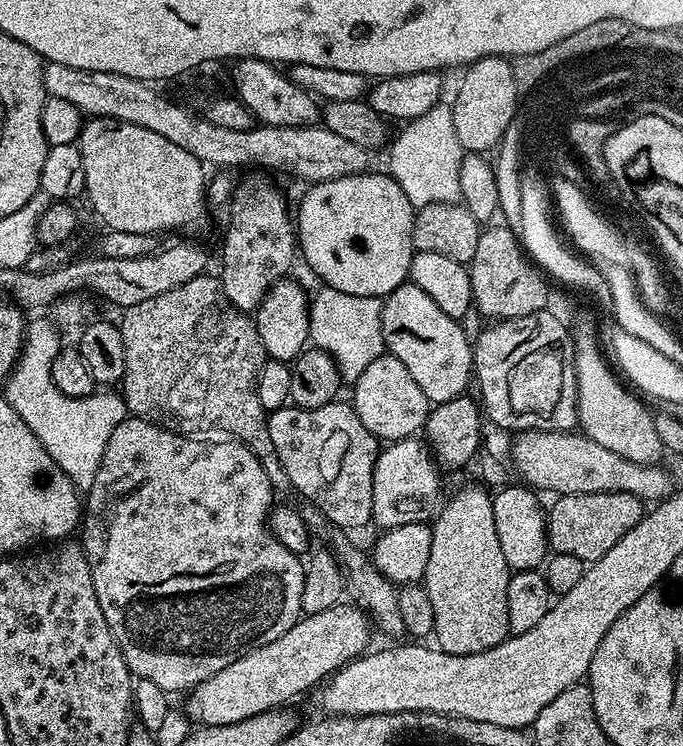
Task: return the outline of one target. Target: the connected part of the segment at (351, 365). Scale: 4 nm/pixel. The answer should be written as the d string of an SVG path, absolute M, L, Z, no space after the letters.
M327 286L319 289L317 296L313 295L308 309L308 338L315 347L329 352L336 360L340 368L341 377L345 381L355 382L374 362L374 358L385 355L384 339L382 338L382 318L380 317L380 306L382 303L379 296L355 296L354 294L342 294L342 290L334 290Z

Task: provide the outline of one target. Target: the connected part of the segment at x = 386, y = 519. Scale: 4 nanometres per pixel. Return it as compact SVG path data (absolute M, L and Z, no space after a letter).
M409 438L389 443L376 457L372 483L372 524L380 530L397 528L403 524L418 524L433 519L432 503L440 496L440 475L427 443Z

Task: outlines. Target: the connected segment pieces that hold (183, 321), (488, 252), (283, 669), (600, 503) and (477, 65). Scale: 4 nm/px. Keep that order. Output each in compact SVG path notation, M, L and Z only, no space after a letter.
M201 274L195 276L190 278L190 282L186 282L182 286L174 286L172 290L166 290L164 294L158 294L156 298L146 298L146 302L138 302L134 306L123 309L121 316L124 317L119 317L118 323L120 333L122 334L122 342L126 346L126 366L124 367L124 378L122 381L124 403L127 411L133 417L151 420L152 423L159 424L165 430L181 434L208 434L204 432L216 431L220 432L216 434L227 434L229 437L239 440L240 443L246 445L256 455L258 462L262 462L273 489L280 490L280 487L285 487L288 484L288 479L278 462L278 458L274 454L274 442L270 442L270 434L268 433L268 413L265 412L262 402L258 402L258 390L256 389L256 376L266 359L262 338L256 329L255 319L249 313L240 312L235 308L226 298L224 288L220 285L219 279L215 275L208 275Z
M507 226L485 227L481 231L468 273L472 279L472 302L475 311L489 316L489 321L522 318L526 314L543 312L549 307L549 281L545 273L525 252L520 236Z
M348 602L335 604L327 610L322 610L321 613L303 615L281 638L267 643L266 646L250 648L245 656L230 662L230 666L226 666L226 670L218 670L218 674L206 678L197 688L191 689L186 696L188 716L192 720L197 720L195 723L200 726L237 724L246 718L257 716L259 712L279 709L281 706L287 705L284 704L287 700L292 700L295 696L310 691L312 687L315 689L317 685L327 680L337 668L342 668L351 660L365 655L370 646L368 645L370 632L372 633L372 624L368 614Z
M599 492L560 496L547 509L548 543L553 553L570 554L574 558L591 562L602 558L618 538L630 534L644 517L645 501L629 492Z
M487 56L467 65L464 74L460 80L460 89L456 92L456 101L450 104L454 134L458 134L458 142L465 153L492 152L515 116L515 110L510 106L514 96L512 65L505 57Z

